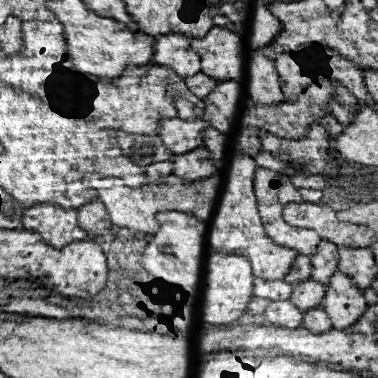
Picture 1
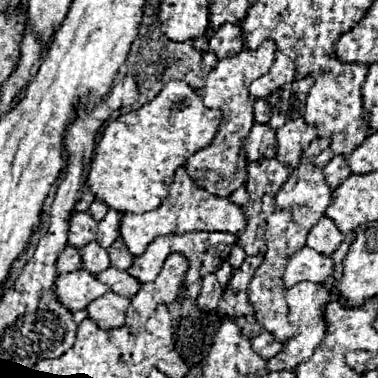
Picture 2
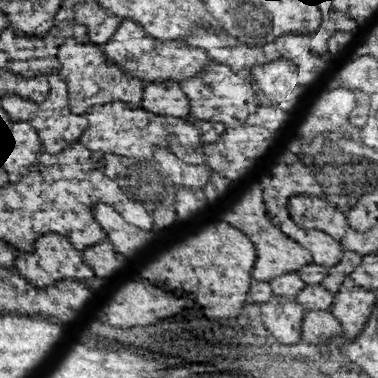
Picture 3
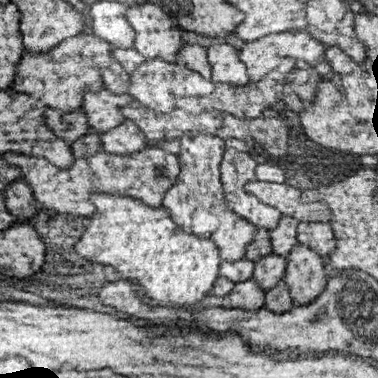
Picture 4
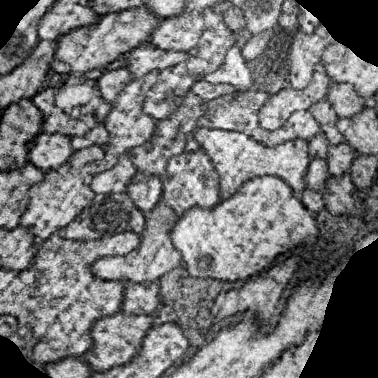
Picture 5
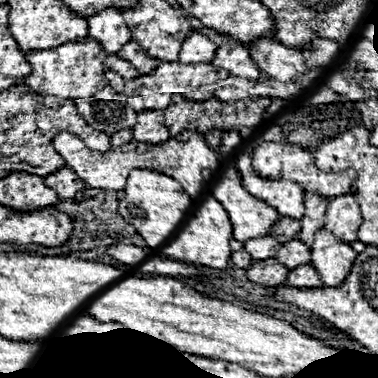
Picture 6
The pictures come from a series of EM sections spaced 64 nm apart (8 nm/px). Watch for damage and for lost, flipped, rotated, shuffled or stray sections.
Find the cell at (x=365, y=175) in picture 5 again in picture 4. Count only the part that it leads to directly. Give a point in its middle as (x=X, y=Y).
(x=278, y=300)

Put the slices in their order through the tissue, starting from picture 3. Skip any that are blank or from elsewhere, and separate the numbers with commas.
3, 5, 6, 2, 1, 4

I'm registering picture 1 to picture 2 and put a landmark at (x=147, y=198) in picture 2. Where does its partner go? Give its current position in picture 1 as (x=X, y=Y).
(x=237, y=265)

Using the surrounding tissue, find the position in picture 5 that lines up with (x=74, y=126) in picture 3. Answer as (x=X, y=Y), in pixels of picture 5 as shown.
(x=24, y=236)

